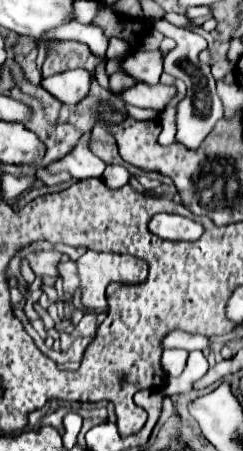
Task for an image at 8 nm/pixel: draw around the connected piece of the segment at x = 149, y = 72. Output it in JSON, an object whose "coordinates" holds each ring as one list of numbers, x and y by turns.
{"coordinates":[[135,50,131,52,131,56,127,56,121,62,121,66,123,66,123,72,131,74,139,82,157,84,163,72,163,54,159,50,153,50,153,52]]}

